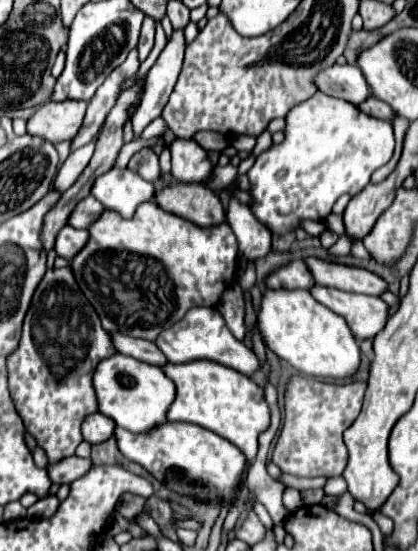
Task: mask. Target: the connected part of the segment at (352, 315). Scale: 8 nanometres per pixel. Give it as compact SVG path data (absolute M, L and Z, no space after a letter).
M316 285L310 293L330 311L342 315L358 341L374 339L378 331L386 327L386 321L390 317L390 305L384 303L380 297L344 293L322 285Z

